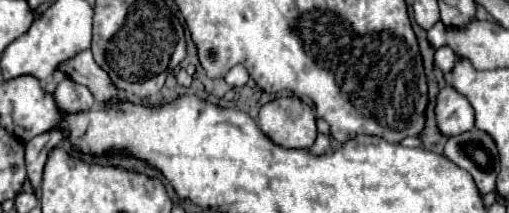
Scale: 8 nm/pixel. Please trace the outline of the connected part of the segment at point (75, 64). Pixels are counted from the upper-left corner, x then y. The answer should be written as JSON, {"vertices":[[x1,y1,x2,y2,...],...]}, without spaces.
{"vertices":[[84,49,74,57,62,61,58,69,74,81,80,81,80,85,92,89,98,105,106,105,110,99,118,97,118,89,112,85,112,81,108,81,108,75,94,63,90,49]]}

